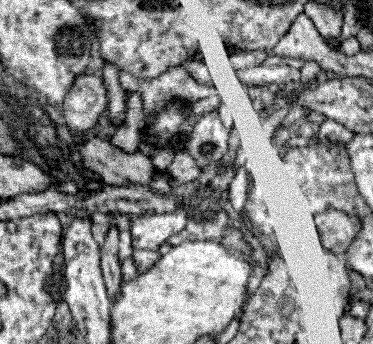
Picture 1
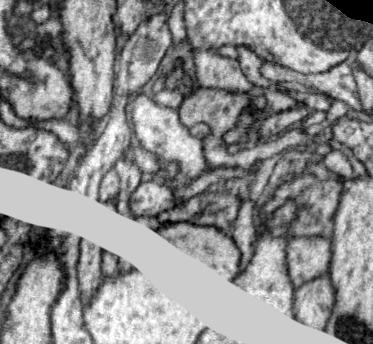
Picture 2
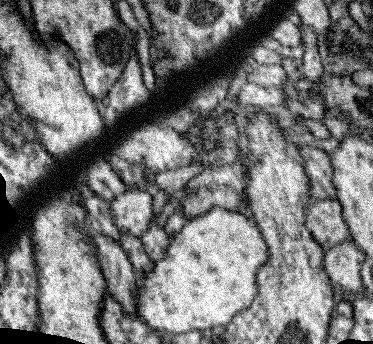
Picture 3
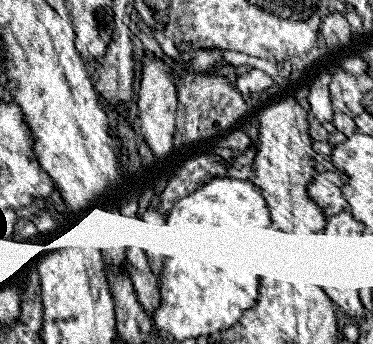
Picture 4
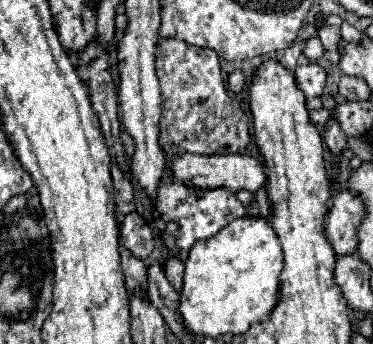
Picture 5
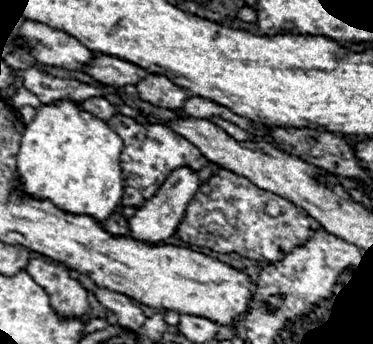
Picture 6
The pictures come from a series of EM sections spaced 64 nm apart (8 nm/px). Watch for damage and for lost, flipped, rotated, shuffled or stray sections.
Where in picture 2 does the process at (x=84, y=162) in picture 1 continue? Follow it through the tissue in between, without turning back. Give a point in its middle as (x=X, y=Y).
(x=159, y=131)

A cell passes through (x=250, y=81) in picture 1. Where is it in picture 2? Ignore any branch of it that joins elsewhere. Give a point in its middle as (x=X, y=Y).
(x=315, y=103)

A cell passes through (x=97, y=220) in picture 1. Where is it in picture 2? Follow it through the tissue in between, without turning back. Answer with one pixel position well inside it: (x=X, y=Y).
(x=109, y=189)

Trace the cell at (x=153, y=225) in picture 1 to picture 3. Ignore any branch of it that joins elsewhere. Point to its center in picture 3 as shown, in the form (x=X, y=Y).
(x=133, y=212)

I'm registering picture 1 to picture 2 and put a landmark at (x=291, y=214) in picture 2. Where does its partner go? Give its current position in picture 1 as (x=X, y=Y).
(x=315, y=191)

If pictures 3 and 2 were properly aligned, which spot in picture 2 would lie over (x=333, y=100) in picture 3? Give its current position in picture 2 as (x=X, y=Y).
(x=371, y=151)

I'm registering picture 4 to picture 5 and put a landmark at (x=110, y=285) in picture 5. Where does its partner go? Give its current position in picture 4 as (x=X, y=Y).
(x=95, y=286)

